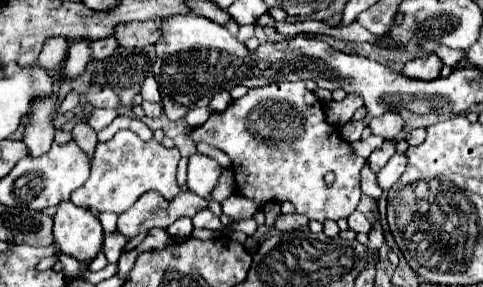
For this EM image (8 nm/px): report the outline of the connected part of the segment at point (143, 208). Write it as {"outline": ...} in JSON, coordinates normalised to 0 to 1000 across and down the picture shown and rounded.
{"outline":[[[395,666],[371,672],[362,693],[342,693],[329,672],[300,672],[288,700],[275,707],[259,742],[246,742],[242,805],[259,826],[280,826],[292,805],[308,805],[317,791],[346,798],[375,756],[404,756],[404,742],[433,728],[433,693],[412,686]]]}

